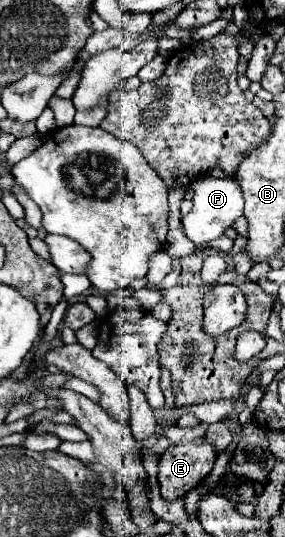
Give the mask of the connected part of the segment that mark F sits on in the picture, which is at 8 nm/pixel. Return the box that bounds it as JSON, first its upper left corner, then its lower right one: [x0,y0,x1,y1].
[181,176,243,246]

